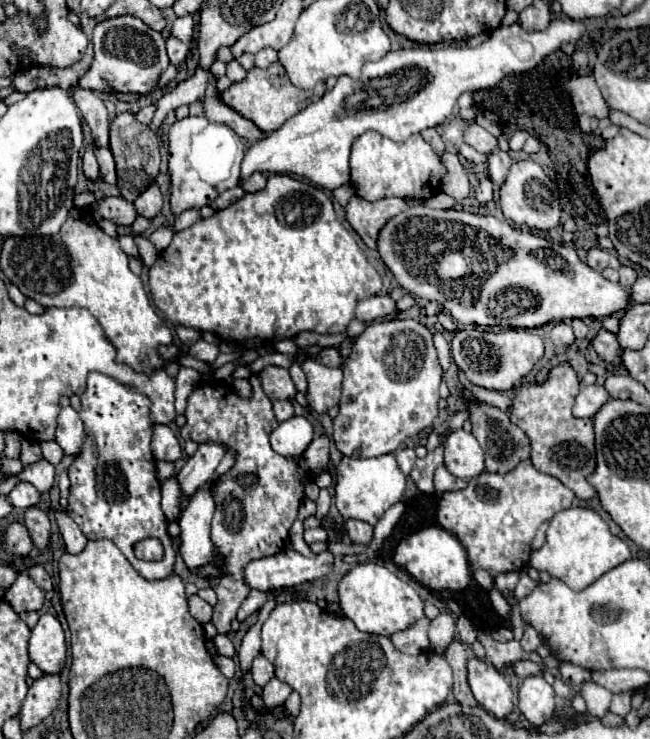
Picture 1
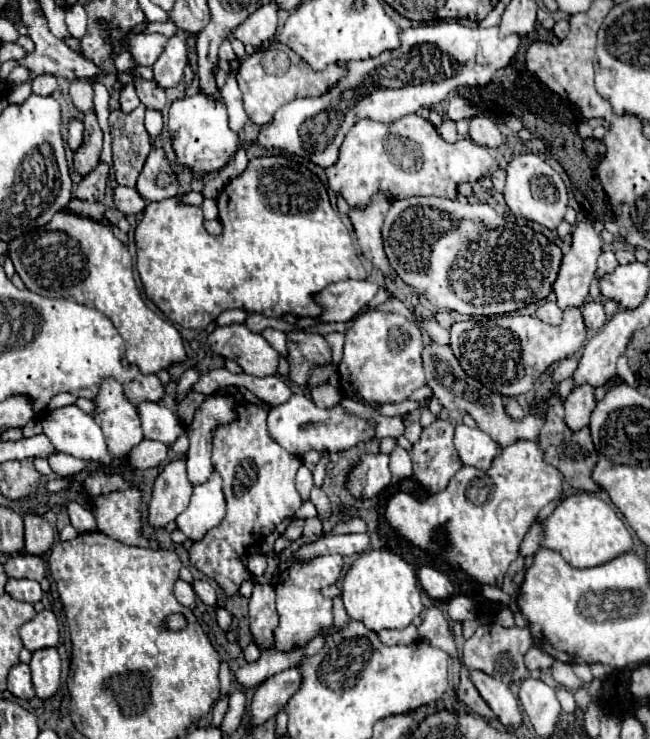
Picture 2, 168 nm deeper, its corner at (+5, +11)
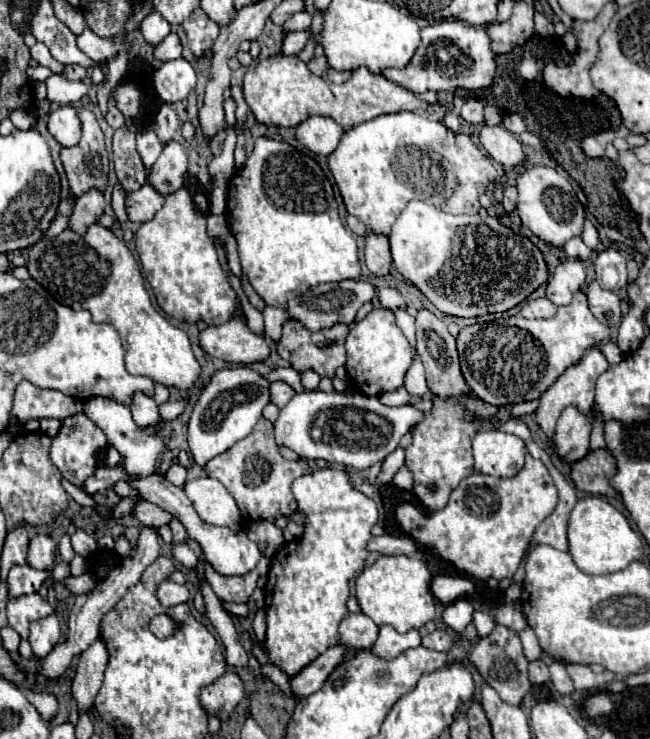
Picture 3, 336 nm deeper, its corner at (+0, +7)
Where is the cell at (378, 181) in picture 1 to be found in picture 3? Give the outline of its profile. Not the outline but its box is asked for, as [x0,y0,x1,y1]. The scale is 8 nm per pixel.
[327,113,497,237]

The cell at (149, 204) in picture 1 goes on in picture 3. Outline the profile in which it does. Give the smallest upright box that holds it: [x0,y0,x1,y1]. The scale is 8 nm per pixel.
[149,141,187,195]

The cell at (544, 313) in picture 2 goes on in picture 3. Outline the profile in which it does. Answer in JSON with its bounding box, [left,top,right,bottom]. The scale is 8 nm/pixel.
[517,299,557,319]

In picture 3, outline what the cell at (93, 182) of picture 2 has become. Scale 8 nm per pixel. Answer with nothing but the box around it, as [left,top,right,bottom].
[67,189,105,235]

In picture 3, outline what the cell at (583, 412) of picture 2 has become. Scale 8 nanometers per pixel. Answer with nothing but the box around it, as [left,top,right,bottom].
[553,407,591,463]

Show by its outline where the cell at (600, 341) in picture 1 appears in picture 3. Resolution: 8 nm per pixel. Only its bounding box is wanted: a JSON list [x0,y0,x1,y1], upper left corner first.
[587,279,621,325]

